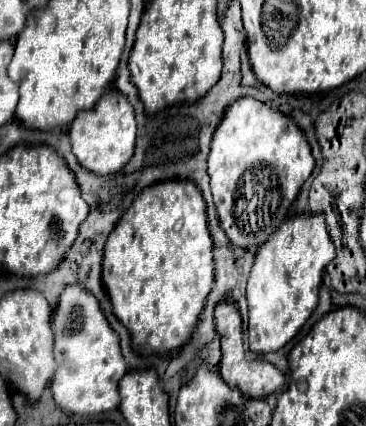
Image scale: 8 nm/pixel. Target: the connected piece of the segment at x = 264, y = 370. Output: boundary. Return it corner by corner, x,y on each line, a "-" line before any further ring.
223,301
223,303
217,305
217,309
215,309
215,325
217,325
217,335
221,337
221,349
223,349
219,375
229,387
237,387
243,395
247,395
251,399
263,399
263,397
271,395
273,391
277,391
277,389
281,389
285,385
285,375
273,363
261,363
261,361
251,363
251,361
245,359
241,315
239,315
239,311
237,311
237,307
233,303

